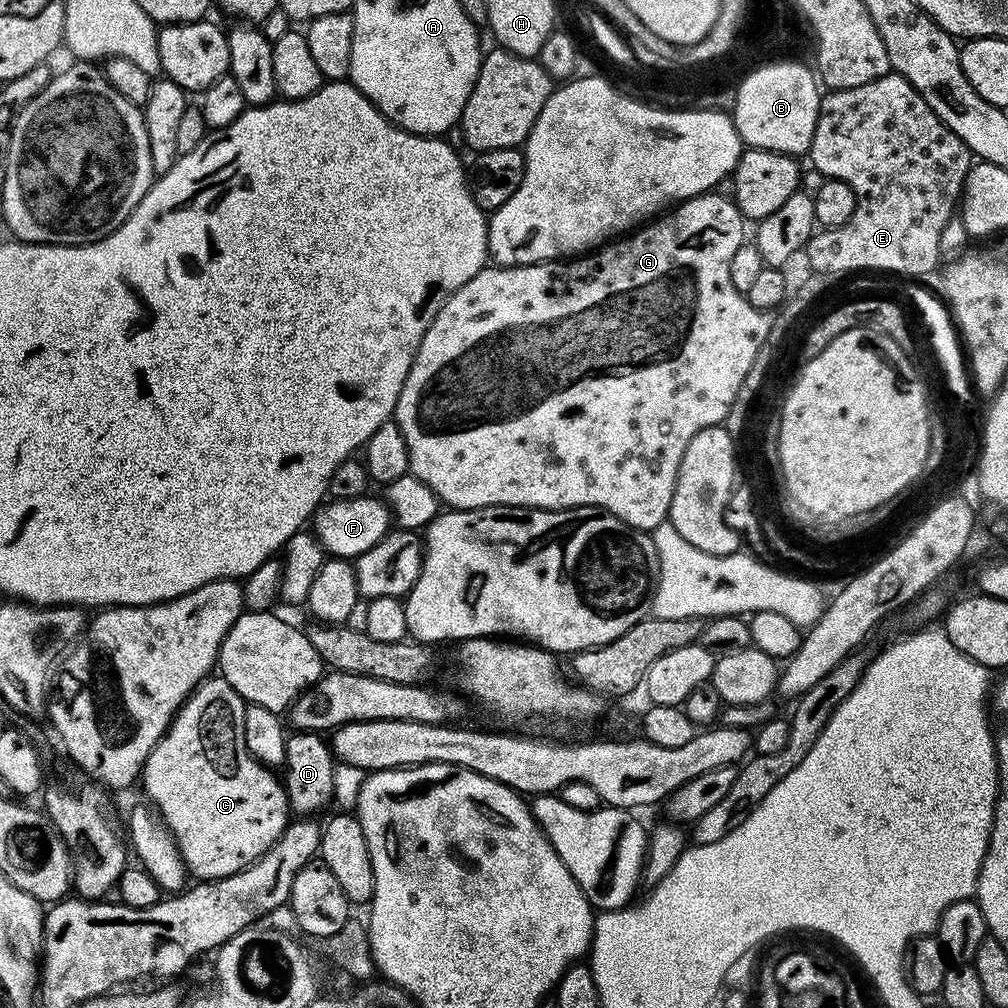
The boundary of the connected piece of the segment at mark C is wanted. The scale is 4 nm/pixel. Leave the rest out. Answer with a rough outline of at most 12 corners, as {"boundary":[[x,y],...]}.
{"boundary":[[203,680],[142,785],[197,881],[278,842],[281,777],[245,700]]}

